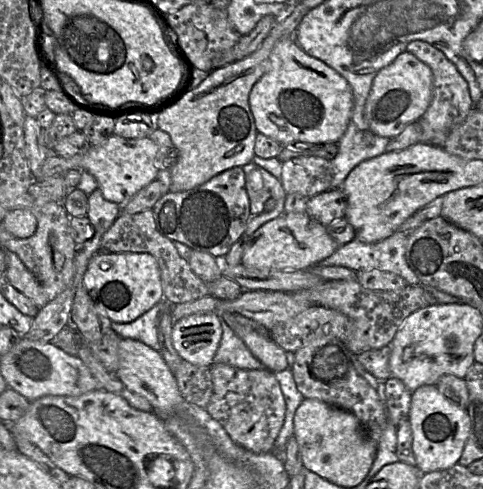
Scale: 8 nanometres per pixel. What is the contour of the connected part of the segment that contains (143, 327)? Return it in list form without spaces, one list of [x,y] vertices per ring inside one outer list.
[[[163,298],[161,302],[130,323],[112,322],[111,329],[121,338],[138,340],[152,349],[160,351],[158,337],[160,317],[164,310],[173,306]]]

